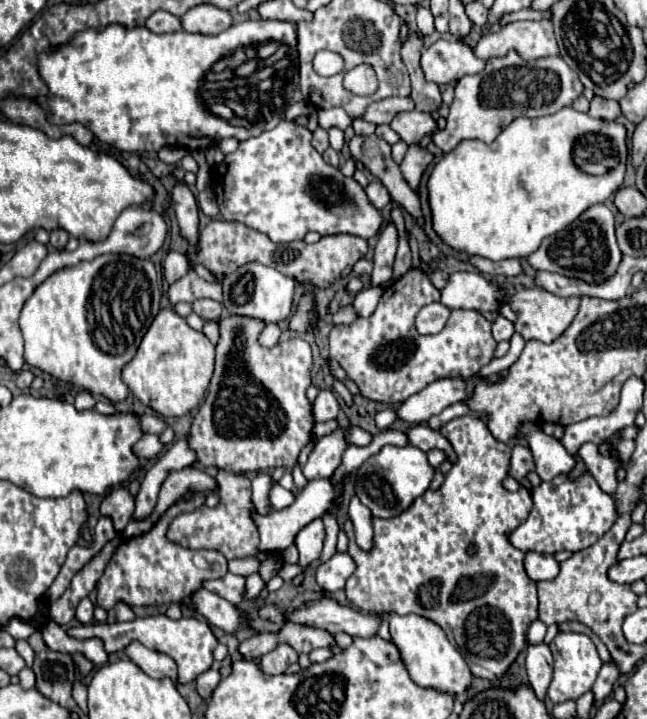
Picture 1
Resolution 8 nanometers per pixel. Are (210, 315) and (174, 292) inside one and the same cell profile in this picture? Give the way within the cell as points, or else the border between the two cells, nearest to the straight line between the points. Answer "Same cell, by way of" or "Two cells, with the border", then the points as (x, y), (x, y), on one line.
Two cells, with the border (192, 304), (196, 300), (202, 298), (211, 298), (215, 301), (222, 302)

